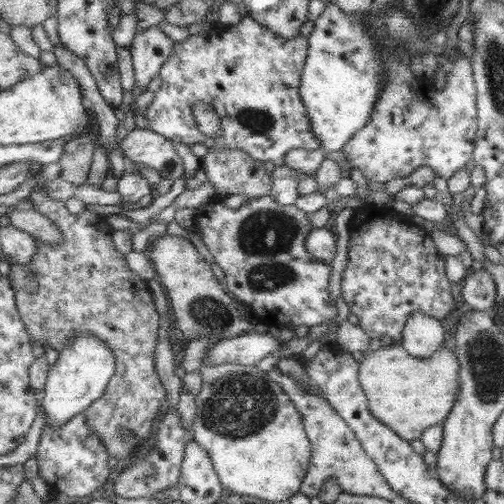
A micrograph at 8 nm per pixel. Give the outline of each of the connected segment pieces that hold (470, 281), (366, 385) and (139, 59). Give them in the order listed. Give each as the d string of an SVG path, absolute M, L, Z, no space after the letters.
M483 268L469 271L462 279L460 294L462 308L489 313L495 300L495 284L490 273Z
M389 345L364 353L363 359L359 362L357 381L366 397L367 408L371 411L371 415L391 428L399 438L412 441L421 438L423 429L442 423L449 414L459 391L457 372L459 372L459 361L455 359L455 355L451 354L451 349L446 347L439 346L435 352L431 353L431 356L426 359L418 359L409 356L400 346Z
M158 25L135 34L131 43L134 77L141 90L148 90L151 79L160 76L163 64L169 60L175 41Z

